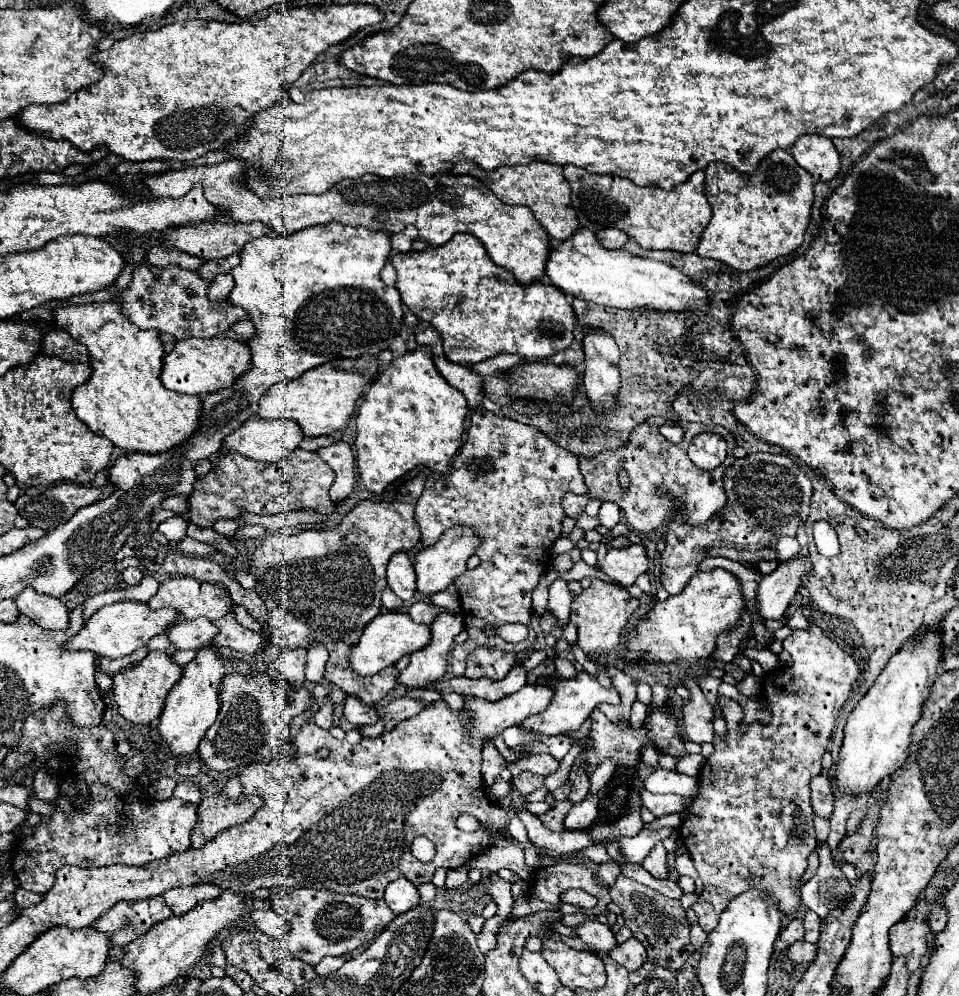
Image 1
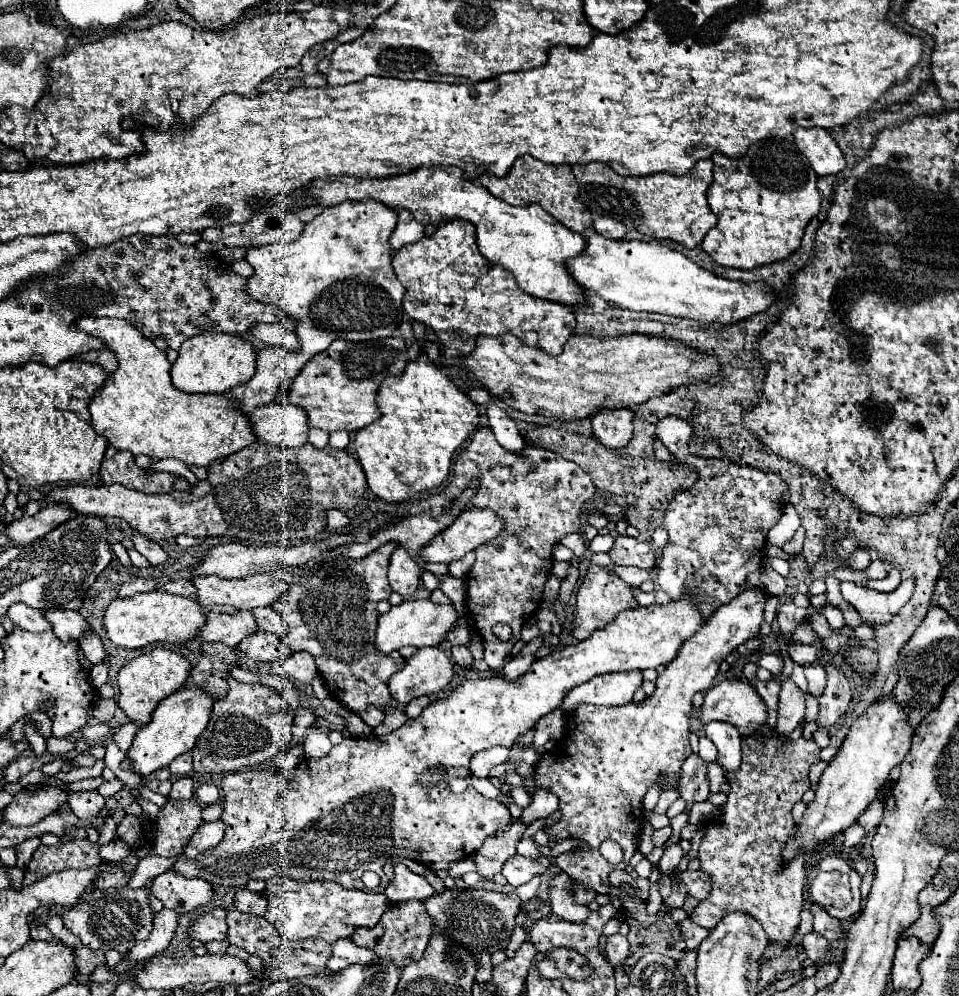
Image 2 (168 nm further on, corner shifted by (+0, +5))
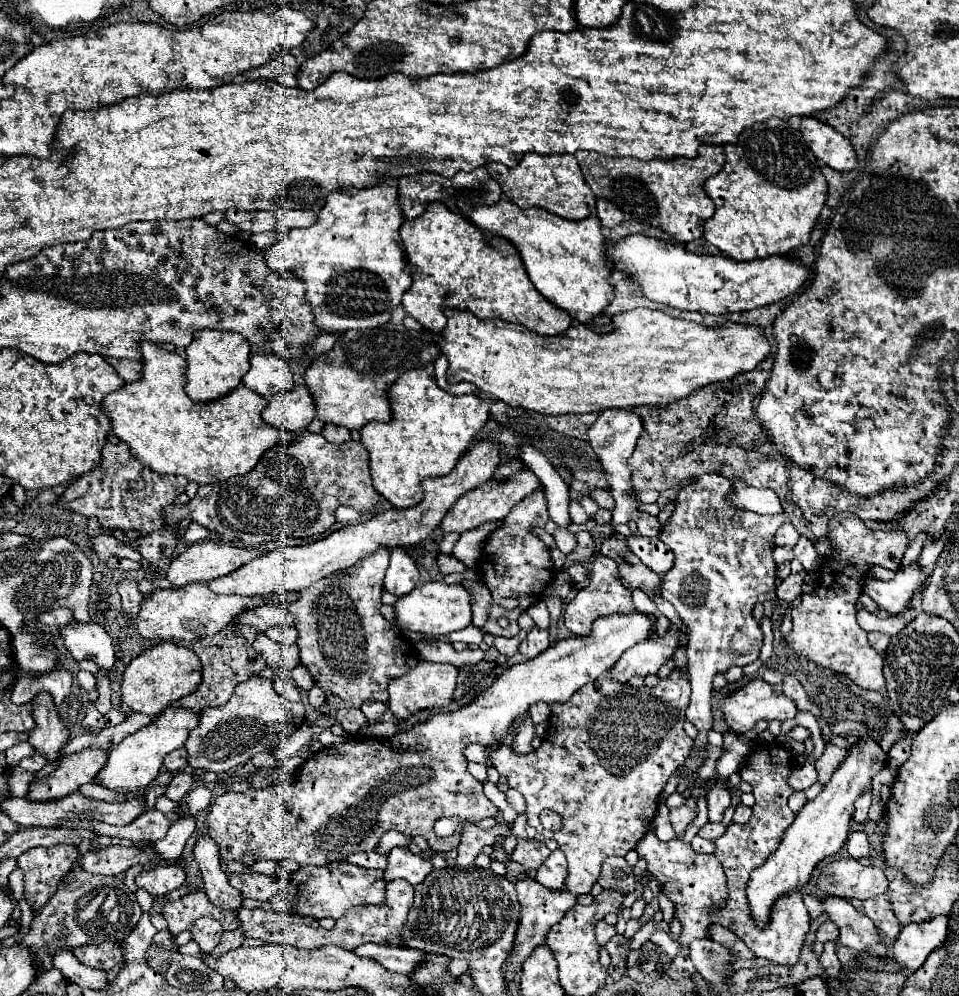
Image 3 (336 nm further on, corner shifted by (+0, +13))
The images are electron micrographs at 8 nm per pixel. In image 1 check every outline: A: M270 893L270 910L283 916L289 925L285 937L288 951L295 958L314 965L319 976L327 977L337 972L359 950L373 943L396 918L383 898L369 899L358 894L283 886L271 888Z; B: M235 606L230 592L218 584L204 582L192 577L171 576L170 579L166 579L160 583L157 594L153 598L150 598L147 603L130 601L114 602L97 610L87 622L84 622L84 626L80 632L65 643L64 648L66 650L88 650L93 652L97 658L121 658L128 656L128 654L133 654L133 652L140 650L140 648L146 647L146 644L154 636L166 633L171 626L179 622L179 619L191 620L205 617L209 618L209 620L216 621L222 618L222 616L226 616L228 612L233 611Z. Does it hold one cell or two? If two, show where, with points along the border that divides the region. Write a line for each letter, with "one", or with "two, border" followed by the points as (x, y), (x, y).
A: two, border (352, 955), (348, 953), (325, 955), (314, 965)
B: two, border (145, 603), (152, 609), (172, 607), (179, 614), (180, 618)

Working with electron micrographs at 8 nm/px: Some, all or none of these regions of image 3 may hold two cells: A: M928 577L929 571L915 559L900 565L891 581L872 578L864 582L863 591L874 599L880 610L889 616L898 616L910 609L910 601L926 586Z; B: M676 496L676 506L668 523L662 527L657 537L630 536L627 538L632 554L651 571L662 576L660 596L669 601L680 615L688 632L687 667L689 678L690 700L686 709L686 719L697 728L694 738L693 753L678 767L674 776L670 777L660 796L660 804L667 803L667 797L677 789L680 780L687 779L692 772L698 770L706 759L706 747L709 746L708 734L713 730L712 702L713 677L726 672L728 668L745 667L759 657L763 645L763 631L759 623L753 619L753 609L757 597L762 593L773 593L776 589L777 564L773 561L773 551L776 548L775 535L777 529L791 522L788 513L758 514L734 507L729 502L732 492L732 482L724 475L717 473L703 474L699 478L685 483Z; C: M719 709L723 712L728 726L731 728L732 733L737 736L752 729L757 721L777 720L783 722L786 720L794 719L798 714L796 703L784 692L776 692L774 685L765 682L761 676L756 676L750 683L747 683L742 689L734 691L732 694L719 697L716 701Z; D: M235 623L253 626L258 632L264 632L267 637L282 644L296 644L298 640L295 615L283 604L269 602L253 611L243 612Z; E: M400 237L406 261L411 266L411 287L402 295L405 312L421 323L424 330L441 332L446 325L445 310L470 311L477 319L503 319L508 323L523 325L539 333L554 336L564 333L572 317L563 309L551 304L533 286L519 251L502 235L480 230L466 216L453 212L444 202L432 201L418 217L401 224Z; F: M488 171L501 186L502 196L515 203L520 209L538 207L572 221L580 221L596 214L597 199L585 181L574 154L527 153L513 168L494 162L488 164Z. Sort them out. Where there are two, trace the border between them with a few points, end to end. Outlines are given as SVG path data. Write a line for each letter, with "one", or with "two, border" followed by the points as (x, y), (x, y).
A: one
B: two, border (658, 536), (674, 557), (672, 566), (662, 576)
C: one
D: two, border (295, 627), (275, 624), (264, 632)
E: one
F: one

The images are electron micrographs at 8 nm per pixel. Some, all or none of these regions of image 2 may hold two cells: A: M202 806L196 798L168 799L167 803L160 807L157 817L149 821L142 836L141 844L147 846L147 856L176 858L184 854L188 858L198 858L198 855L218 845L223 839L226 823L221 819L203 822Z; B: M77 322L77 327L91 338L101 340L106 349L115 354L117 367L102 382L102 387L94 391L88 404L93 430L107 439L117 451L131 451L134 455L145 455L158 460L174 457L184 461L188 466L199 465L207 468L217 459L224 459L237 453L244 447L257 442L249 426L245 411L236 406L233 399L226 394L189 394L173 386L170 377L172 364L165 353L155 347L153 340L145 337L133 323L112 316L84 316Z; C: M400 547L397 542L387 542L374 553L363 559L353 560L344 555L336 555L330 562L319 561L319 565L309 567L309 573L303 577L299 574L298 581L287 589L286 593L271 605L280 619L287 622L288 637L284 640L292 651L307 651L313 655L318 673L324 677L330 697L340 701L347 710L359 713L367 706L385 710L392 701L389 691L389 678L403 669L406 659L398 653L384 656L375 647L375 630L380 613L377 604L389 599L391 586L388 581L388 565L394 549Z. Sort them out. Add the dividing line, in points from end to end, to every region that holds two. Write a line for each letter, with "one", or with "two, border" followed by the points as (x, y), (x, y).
A: two, border (202, 821), (188, 839), (183, 850), (184, 853)
B: one
C: one

